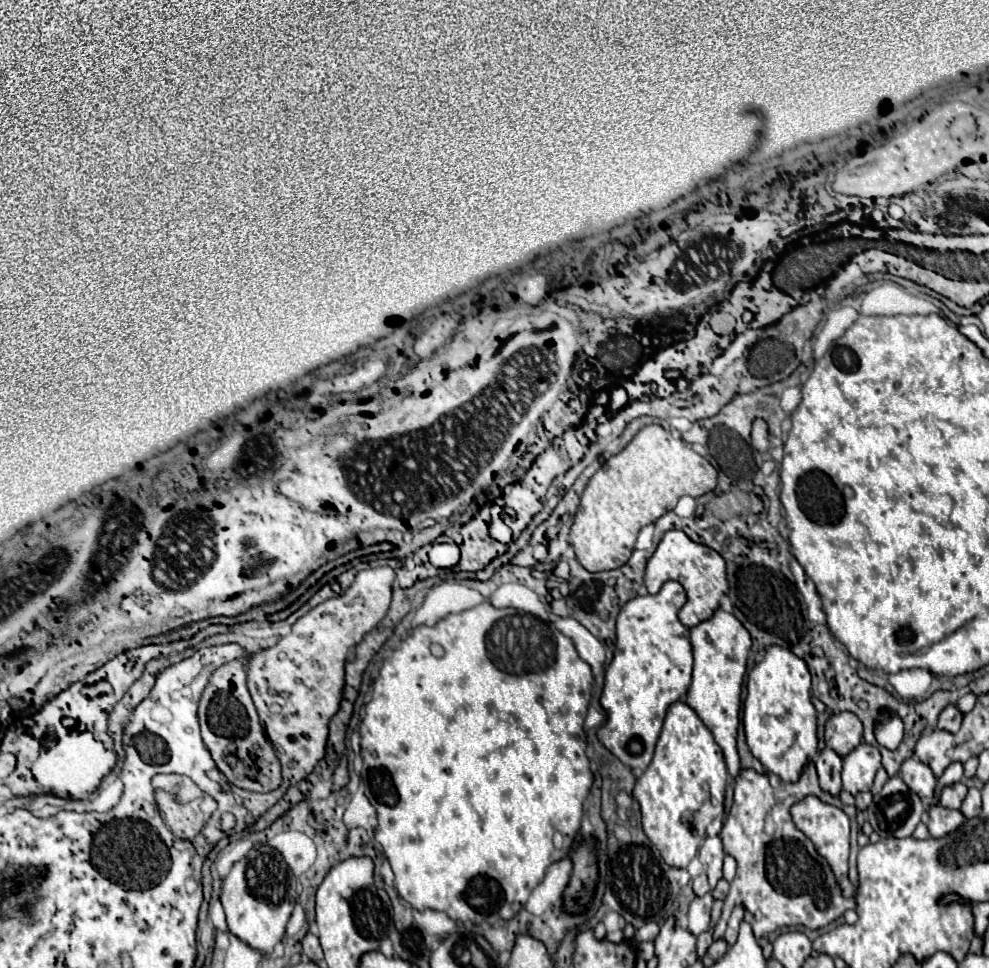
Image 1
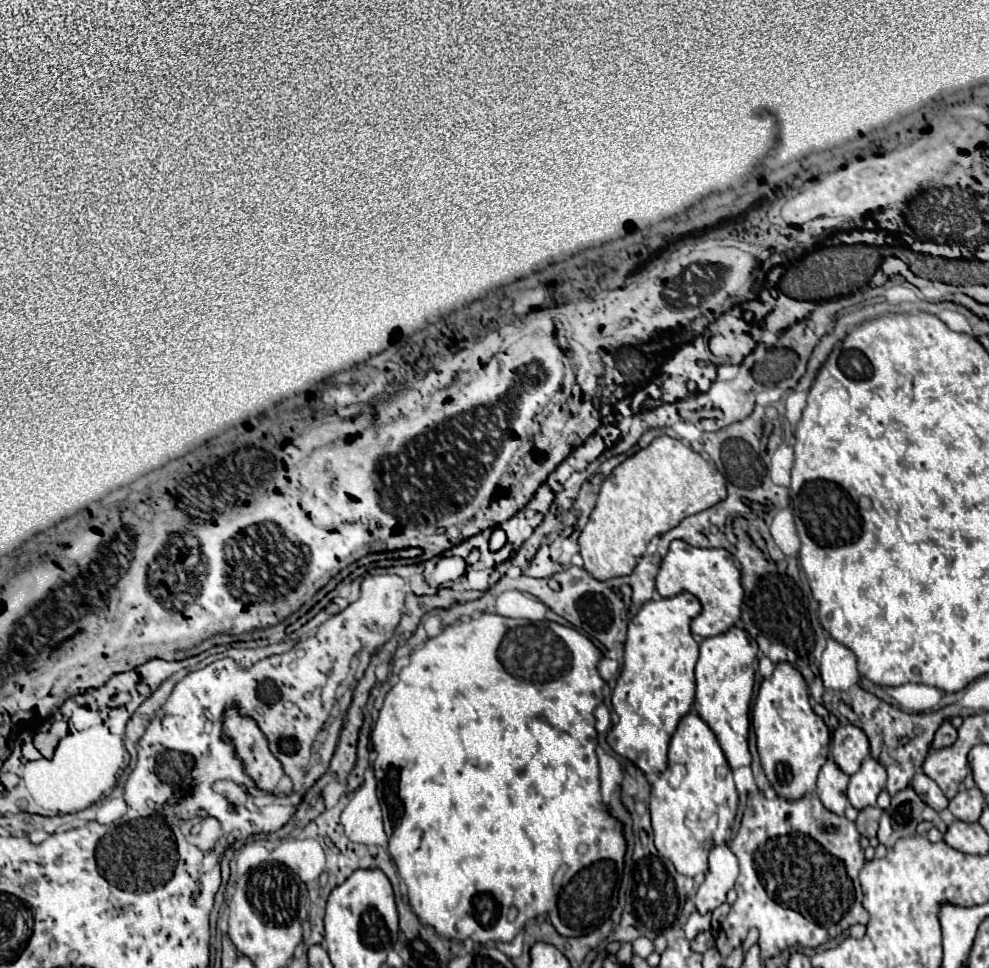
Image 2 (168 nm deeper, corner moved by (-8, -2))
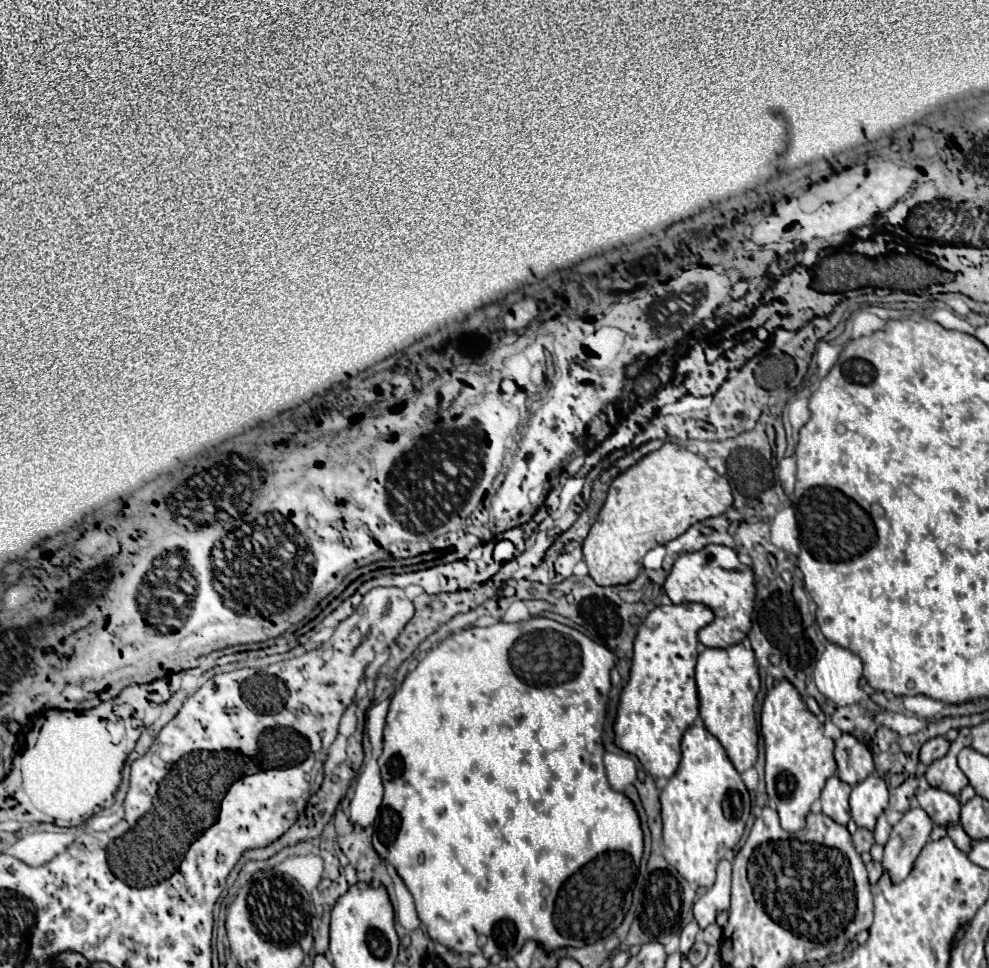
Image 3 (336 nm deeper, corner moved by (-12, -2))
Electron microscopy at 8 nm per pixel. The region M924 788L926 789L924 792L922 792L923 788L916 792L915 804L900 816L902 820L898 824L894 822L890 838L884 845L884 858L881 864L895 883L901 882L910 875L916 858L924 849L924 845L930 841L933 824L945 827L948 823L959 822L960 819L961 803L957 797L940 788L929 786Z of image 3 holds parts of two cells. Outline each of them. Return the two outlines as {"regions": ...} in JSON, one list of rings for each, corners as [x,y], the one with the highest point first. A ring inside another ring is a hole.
{"regions":[[[[923,788],[916,792],[914,802],[930,816],[934,824],[945,827],[948,823],[959,822],[961,803],[957,797],[940,788],[924,788],[924,792]]],[[[914,804],[903,813],[898,824],[894,822],[892,833],[884,845],[881,862],[884,871],[895,883],[910,875],[912,867],[924,845],[930,841],[933,820],[919,805]]]]}

